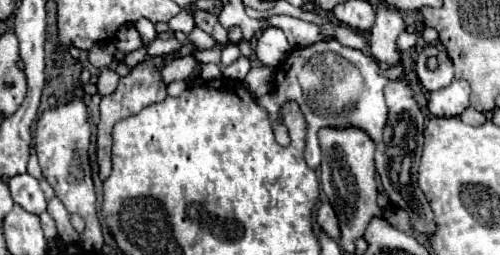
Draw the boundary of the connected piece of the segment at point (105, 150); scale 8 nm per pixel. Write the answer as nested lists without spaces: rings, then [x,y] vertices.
[[[175,53],[163,55],[163,57],[147,57],[145,61],[135,65],[129,75],[121,77],[115,93],[101,99],[101,121],[97,125],[97,161],[99,161],[99,173],[101,173],[99,177],[101,179],[107,179],[111,175],[111,169],[113,169],[113,163],[111,163],[111,131],[113,131],[113,125],[121,119],[137,115],[143,107],[159,103],[167,97],[167,85],[161,81],[159,69],[165,63],[171,63],[173,59],[175,59]]]

